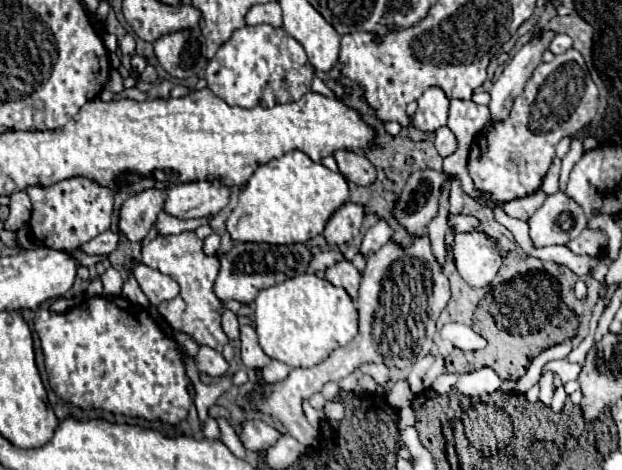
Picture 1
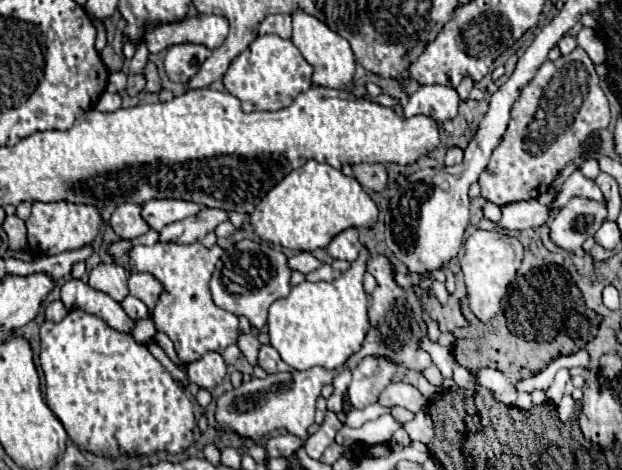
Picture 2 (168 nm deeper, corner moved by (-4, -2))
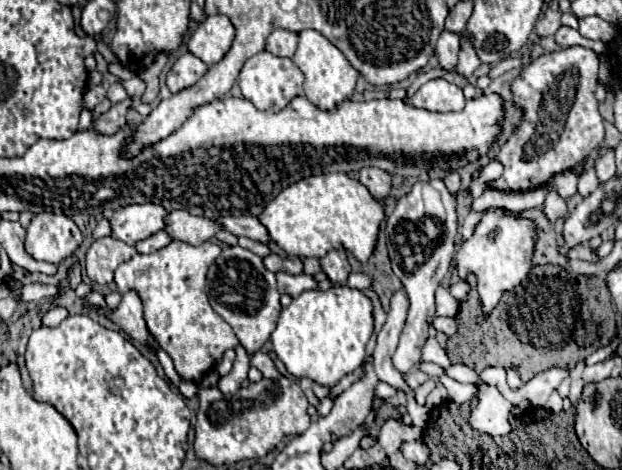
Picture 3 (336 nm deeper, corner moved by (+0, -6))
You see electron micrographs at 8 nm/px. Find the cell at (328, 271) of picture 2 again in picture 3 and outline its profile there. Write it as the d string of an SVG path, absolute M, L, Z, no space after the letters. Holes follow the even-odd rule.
M279 271L275 273L277 275L277 285L279 285L279 291L281 293L287 293L291 297L299 297L303 291L309 291L309 289L315 289L317 287L317 281L311 277L311 275L291 275L291 273L285 273L285 271Z

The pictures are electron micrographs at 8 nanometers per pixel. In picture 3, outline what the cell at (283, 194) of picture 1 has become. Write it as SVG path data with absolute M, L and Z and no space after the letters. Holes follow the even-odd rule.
M327 173L327 175L313 175L307 179L301 179L299 183L289 185L283 189L259 215L259 221L267 227L271 239L283 247L289 255L295 257L325 257L329 251L339 249L351 253L359 263L365 263L375 245L377 245L377 235L379 235L379 225L383 221L385 213L383 207L375 201L375 197L369 193L365 185L359 181L351 179L345 173Z

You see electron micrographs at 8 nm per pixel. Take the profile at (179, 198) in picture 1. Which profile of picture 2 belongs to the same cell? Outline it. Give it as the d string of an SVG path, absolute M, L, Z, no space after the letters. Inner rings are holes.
M153 199L143 205L143 219L147 219L151 229L161 231L165 225L197 215L199 211L201 211L199 203L183 199Z

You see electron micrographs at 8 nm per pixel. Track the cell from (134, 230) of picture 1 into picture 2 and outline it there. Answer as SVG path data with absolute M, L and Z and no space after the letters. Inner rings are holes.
M121 203L111 215L113 231L123 239L137 239L149 231L147 221L141 217L141 205Z

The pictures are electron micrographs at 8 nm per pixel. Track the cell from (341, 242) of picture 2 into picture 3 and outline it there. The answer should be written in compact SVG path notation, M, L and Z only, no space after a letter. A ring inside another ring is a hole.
M329 251L321 259L321 269L333 283L333 287L341 287L347 283L347 277L351 273L351 267L347 263L347 255L343 251Z

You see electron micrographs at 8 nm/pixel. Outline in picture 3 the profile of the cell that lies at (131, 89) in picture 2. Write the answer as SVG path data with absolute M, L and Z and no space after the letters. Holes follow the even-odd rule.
M125 99L123 103L113 105L105 115L101 115L99 119L93 121L91 129L95 133L101 133L101 135L115 135L125 125L125 113L127 113L129 105L131 105L129 99Z

